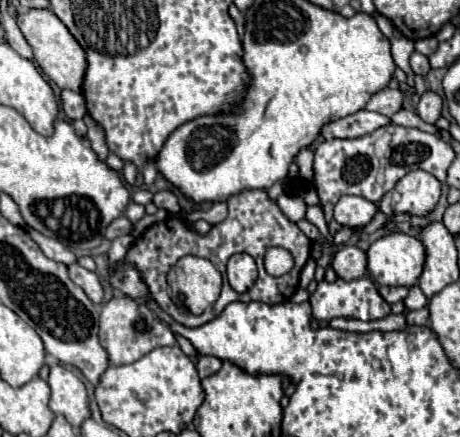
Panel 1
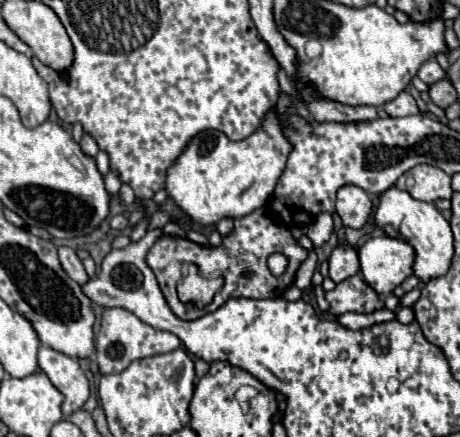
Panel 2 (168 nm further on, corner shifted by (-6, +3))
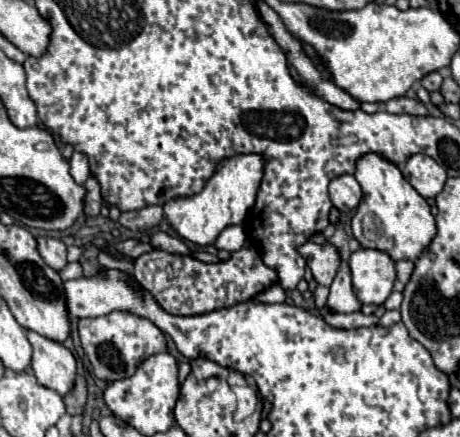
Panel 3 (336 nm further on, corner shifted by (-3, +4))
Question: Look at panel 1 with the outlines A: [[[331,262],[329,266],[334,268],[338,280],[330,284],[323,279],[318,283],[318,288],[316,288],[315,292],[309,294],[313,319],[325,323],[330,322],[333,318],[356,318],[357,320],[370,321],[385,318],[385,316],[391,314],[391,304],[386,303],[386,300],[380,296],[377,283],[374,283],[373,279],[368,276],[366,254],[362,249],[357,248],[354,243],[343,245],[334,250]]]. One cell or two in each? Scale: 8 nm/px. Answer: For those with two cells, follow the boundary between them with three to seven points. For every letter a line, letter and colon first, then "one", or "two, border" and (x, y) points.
A: two, border (367, 276), (364, 275), (347, 280), (338, 279)

